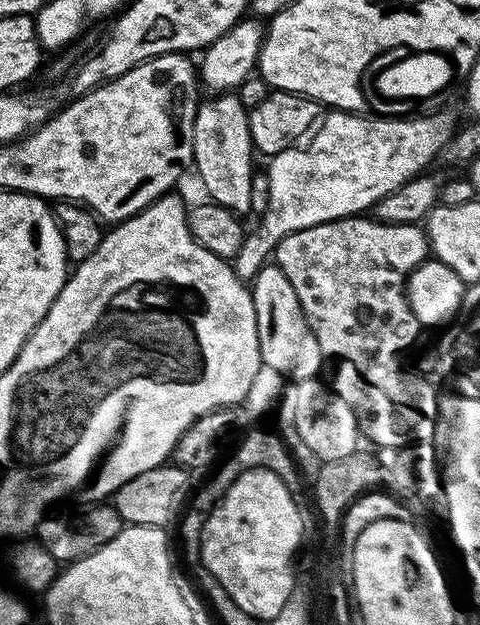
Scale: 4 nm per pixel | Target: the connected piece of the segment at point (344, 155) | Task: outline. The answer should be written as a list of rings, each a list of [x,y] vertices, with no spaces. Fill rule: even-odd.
[[[328,111],[306,143],[270,157],[271,165],[265,169],[269,182],[268,206],[258,217],[259,225],[244,235],[241,250],[233,258],[238,280],[254,281],[259,269],[289,232],[374,209],[385,194],[393,194],[393,190],[422,173],[426,169],[423,167],[434,161],[437,152],[457,131],[457,123],[447,112],[419,116],[416,120],[386,120],[383,116],[367,115]]]

